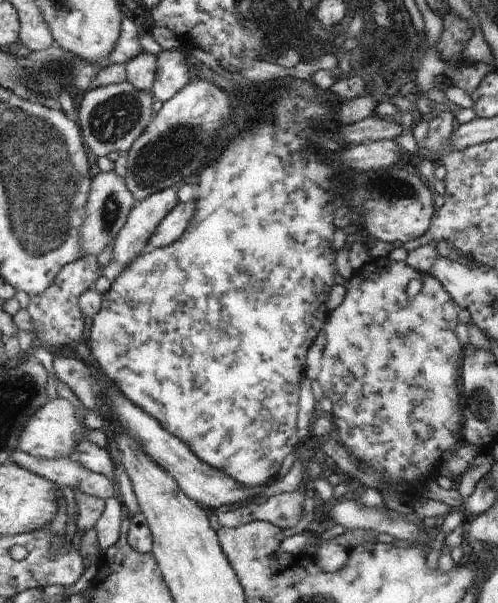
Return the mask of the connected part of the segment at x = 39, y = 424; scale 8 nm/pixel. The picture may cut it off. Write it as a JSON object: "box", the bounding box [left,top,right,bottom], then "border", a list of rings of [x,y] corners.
{"box":[17,398,109,460],"border":[[[62,398],[53,399],[45,403],[41,409],[37,409],[33,415],[29,415],[29,421],[25,423],[25,427],[21,427],[17,450],[41,459],[53,460],[73,455],[81,439],[89,439],[98,448],[109,449],[109,441],[103,430],[85,428],[86,425],[77,419],[75,405]]]}

